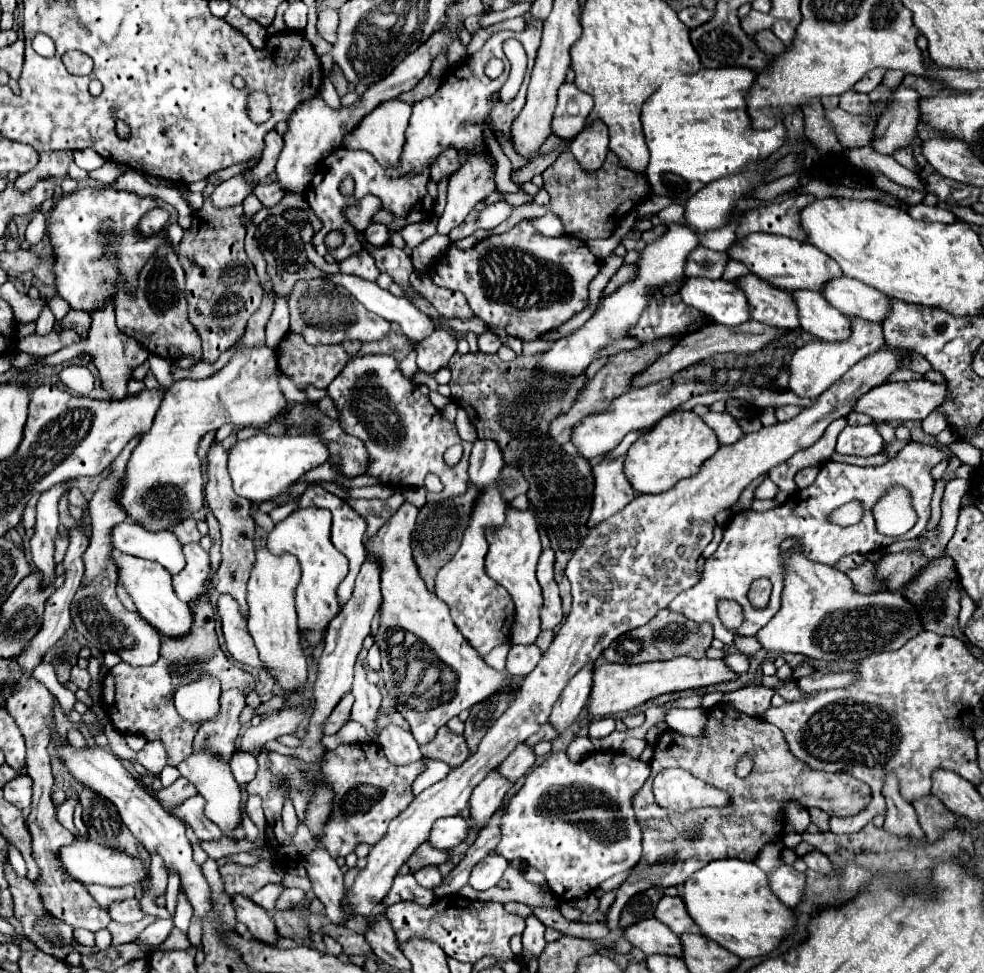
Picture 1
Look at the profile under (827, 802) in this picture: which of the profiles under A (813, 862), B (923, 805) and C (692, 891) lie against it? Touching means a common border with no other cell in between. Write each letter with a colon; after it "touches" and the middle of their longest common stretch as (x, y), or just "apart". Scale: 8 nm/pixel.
A: apart
B: apart
C: touches (715, 860)

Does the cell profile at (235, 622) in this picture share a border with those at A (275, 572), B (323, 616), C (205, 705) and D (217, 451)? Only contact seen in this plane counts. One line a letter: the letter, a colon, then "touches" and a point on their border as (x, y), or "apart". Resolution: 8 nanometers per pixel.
A: touches (254, 643)
B: apart
C: apart
D: touches (237, 601)

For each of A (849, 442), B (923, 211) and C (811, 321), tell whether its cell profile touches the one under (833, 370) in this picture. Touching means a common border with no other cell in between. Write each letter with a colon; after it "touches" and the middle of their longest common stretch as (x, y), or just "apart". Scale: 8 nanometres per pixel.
A: apart
B: apart
C: touches (837, 340)

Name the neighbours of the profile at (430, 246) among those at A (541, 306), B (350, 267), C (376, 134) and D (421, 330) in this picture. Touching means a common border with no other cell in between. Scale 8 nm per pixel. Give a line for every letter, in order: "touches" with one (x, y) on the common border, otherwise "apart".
A: touches (438, 257)
B: apart
C: apart
D: apart

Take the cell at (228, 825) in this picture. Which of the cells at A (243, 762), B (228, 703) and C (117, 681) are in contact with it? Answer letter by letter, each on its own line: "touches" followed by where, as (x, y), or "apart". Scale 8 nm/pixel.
A: touches (232, 775)
B: touches (213, 753)
C: touches (185, 758)

